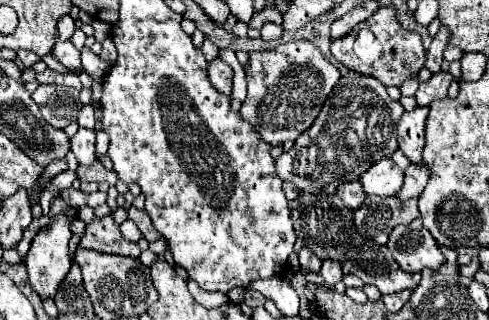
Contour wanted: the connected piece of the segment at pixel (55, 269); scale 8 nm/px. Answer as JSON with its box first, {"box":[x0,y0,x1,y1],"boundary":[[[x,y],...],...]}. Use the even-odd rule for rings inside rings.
{"box":[25,200,73,300],"boundary":[[[53,200],[51,204],[51,216],[53,222],[49,226],[45,226],[31,244],[31,250],[25,256],[25,264],[27,264],[27,274],[29,274],[29,284],[31,288],[39,294],[39,298],[45,300],[53,300],[57,294],[59,284],[63,282],[63,278],[69,274],[69,268],[73,264],[71,256],[69,256],[69,238],[71,238],[71,222],[65,212],[69,210],[69,206],[65,206],[63,200]]]}

